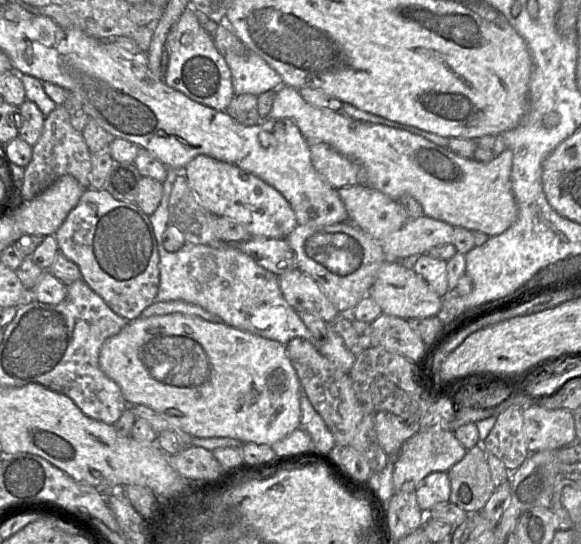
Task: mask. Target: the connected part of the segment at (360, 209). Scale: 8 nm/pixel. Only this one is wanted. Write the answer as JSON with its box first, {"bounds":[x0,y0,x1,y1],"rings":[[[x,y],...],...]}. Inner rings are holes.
{"bounds":[338,185,454,261],"rings":[[[353,185],[339,188],[338,194],[348,212],[348,221],[376,239],[388,261],[427,254],[433,247],[452,243],[454,231],[452,225],[425,215],[413,218],[398,200],[378,190]]]}

